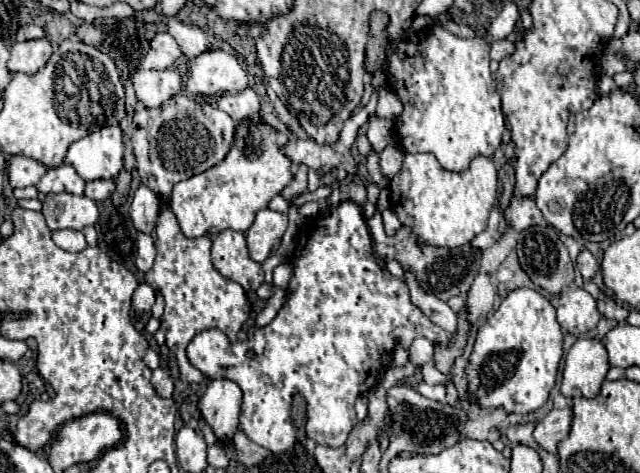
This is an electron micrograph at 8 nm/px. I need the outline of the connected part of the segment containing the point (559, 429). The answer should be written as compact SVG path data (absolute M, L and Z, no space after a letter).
M569 406L563 410L551 410L543 420L537 422L533 438L537 440L537 444L543 450L557 454L557 444L567 438L569 426L571 426L571 408Z

